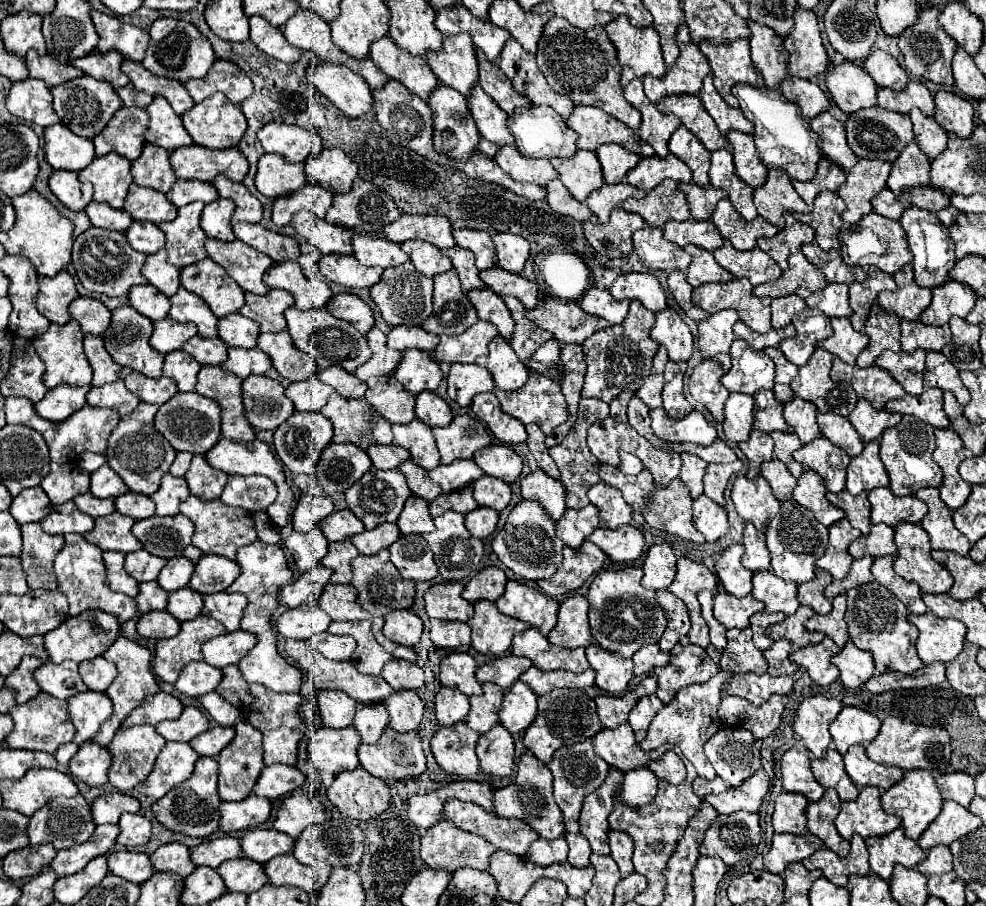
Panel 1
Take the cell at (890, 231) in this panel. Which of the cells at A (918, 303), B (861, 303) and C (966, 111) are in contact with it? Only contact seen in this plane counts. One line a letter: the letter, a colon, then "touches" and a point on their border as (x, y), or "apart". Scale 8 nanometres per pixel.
A: touches (901, 267)
B: touches (880, 269)
C: apart

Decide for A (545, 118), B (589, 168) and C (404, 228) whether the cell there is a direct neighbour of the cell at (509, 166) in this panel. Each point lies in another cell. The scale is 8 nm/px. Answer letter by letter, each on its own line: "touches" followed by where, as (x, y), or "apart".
A: touches (529, 157)
B: touches (554, 168)
C: apart

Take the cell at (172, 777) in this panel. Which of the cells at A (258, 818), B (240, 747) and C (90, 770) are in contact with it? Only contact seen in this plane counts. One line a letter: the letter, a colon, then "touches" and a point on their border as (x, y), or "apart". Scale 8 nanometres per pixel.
A: apart
B: apart
C: apart

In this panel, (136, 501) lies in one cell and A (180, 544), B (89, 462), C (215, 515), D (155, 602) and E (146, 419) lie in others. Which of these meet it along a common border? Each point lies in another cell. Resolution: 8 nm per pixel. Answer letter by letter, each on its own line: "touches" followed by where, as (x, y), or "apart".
A: touches (145, 517)
B: apart
C: apart
D: apart
E: touches (140, 493)

